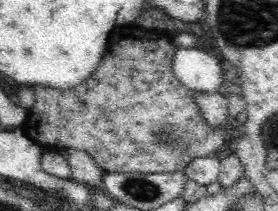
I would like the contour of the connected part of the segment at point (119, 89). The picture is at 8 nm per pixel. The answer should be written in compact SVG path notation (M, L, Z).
M135 23L114 27L105 58L91 78L71 90L34 86L36 102L29 108L23 128L25 134L45 148L86 150L104 173L136 172L154 174L185 172L195 158L218 151L223 133L215 131L195 106L195 92L182 85L173 72L176 47L164 34L139 27Z

